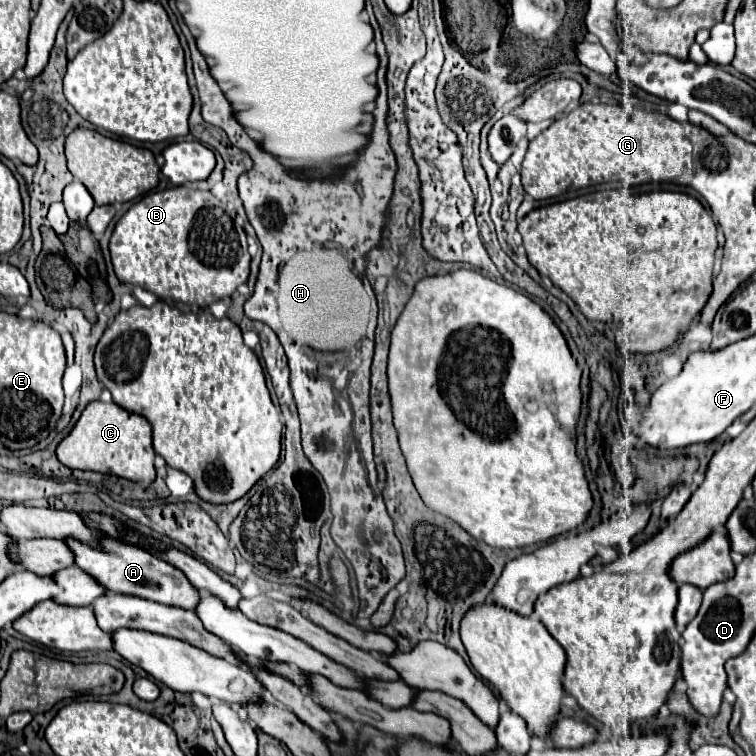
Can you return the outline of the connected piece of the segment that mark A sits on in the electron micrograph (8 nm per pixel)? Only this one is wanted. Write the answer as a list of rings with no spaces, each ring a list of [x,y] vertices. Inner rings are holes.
[[[66,537],[64,543],[74,553],[74,565],[80,567],[84,573],[88,573],[94,581],[98,581],[106,591],[136,595],[148,601],[156,601],[170,607],[180,609],[194,609],[194,601],[198,601],[198,591],[190,585],[186,575],[180,573],[180,569],[174,569],[172,565],[164,563],[162,559],[136,549],[134,545],[126,545],[116,539],[100,539],[96,547],[82,543],[74,537]]]

